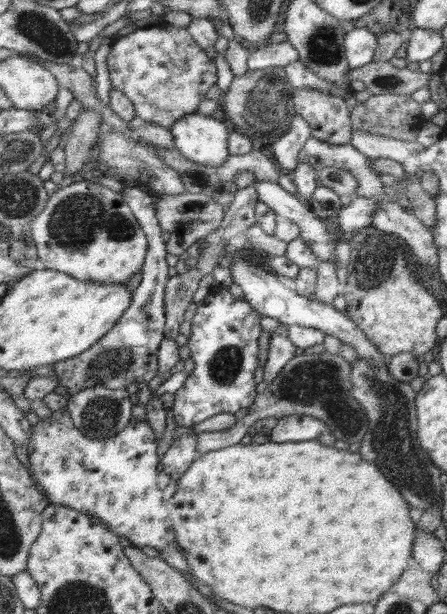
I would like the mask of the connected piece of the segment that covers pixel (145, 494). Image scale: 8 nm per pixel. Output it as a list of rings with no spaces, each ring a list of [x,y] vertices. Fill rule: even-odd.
[[[67,410],[53,413],[32,428],[32,440],[27,450],[29,456],[29,474],[34,484],[39,483],[48,497],[50,504],[59,504],[77,510],[88,517],[99,517],[105,528],[115,534],[123,534],[131,544],[140,549],[149,546],[163,550],[171,542],[171,524],[169,512],[164,506],[163,491],[157,487],[159,458],[158,444],[147,420],[134,420],[113,439],[98,441],[86,438],[75,426]]]

